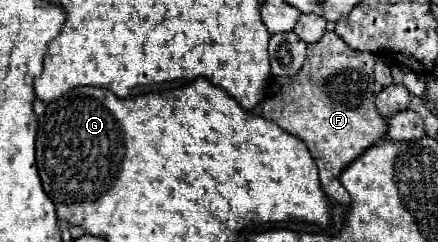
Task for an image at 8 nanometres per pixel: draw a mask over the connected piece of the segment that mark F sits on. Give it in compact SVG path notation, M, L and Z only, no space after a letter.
M324 32L322 40L318 44L308 44L306 62L300 68L298 74L288 78L274 78L268 96L260 104L260 112L266 120L276 122L282 130L290 132L292 136L298 136L306 148L310 150L318 172L320 172L320 184L322 190L334 198L336 202L350 206L350 196L340 184L340 172L356 158L360 156L368 146L372 146L376 140L386 136L386 118L376 110L374 106L374 62L376 54L370 52L358 52L344 44L342 38L338 38L334 32Z

